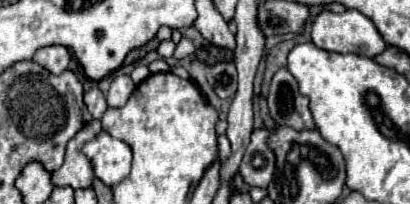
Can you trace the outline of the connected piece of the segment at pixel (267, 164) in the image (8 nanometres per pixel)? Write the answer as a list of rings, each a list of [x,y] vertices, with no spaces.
[[[266,127],[252,131],[250,143],[244,151],[244,159],[240,163],[240,173],[250,187],[268,187],[274,175],[274,151],[268,145],[270,131]]]

